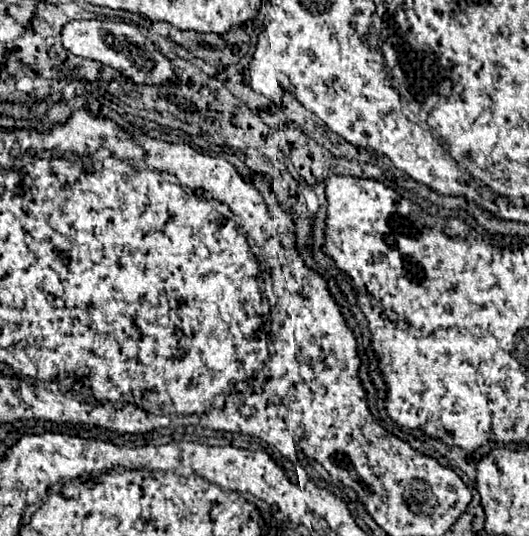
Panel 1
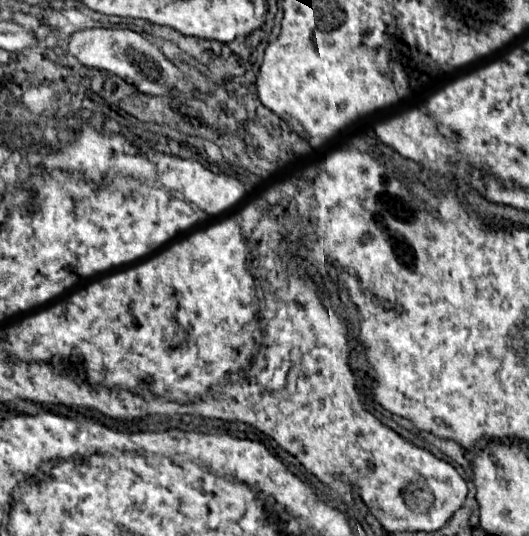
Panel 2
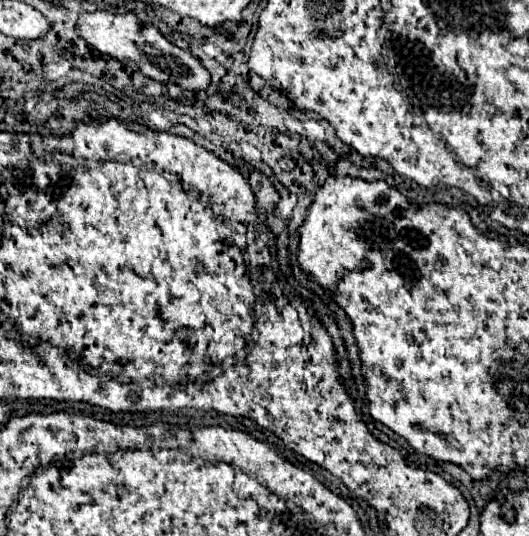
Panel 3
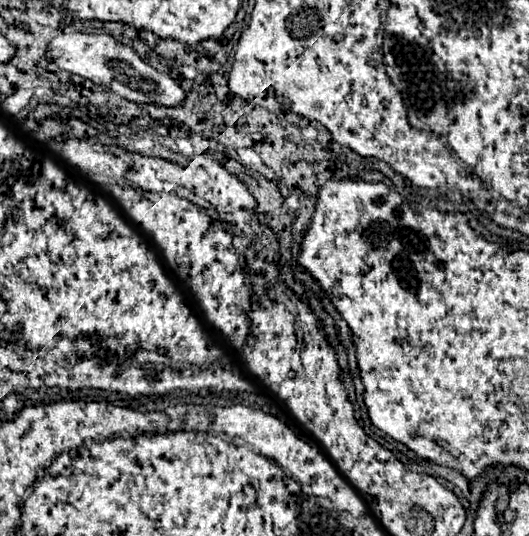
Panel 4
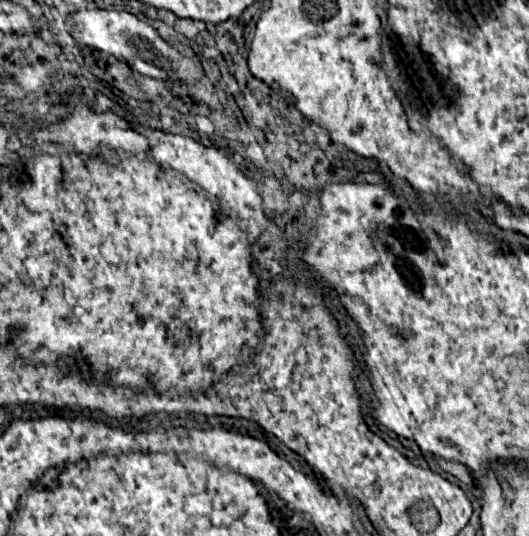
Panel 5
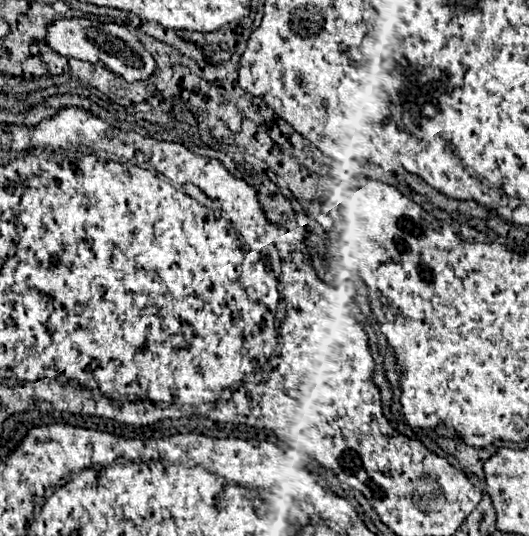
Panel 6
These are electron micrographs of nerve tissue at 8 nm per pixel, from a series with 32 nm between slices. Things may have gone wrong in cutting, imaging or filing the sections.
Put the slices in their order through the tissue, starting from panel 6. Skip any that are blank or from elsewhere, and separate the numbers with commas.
6, 1, 2, 5, 4, 3

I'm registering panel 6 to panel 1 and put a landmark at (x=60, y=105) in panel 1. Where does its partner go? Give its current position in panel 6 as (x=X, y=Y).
(x=49, y=104)

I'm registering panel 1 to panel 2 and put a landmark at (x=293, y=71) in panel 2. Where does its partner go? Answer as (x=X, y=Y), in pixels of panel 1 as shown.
(x=281, y=29)

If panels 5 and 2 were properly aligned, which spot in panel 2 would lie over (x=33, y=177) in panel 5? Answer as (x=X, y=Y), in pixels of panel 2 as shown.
(x=44, y=208)

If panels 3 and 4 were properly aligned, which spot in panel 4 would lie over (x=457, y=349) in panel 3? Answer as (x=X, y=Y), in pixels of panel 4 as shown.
(x=453, y=353)

